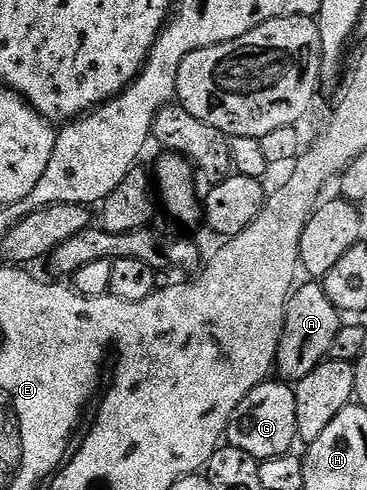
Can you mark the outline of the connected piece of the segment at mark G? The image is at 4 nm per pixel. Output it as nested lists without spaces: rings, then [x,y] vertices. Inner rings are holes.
[[[269,380],[256,386],[234,408],[234,416],[228,421],[227,445],[242,448],[258,460],[282,456],[297,445],[298,404],[295,389],[287,381]],[[276,381],[276,382],[275,382]]]

